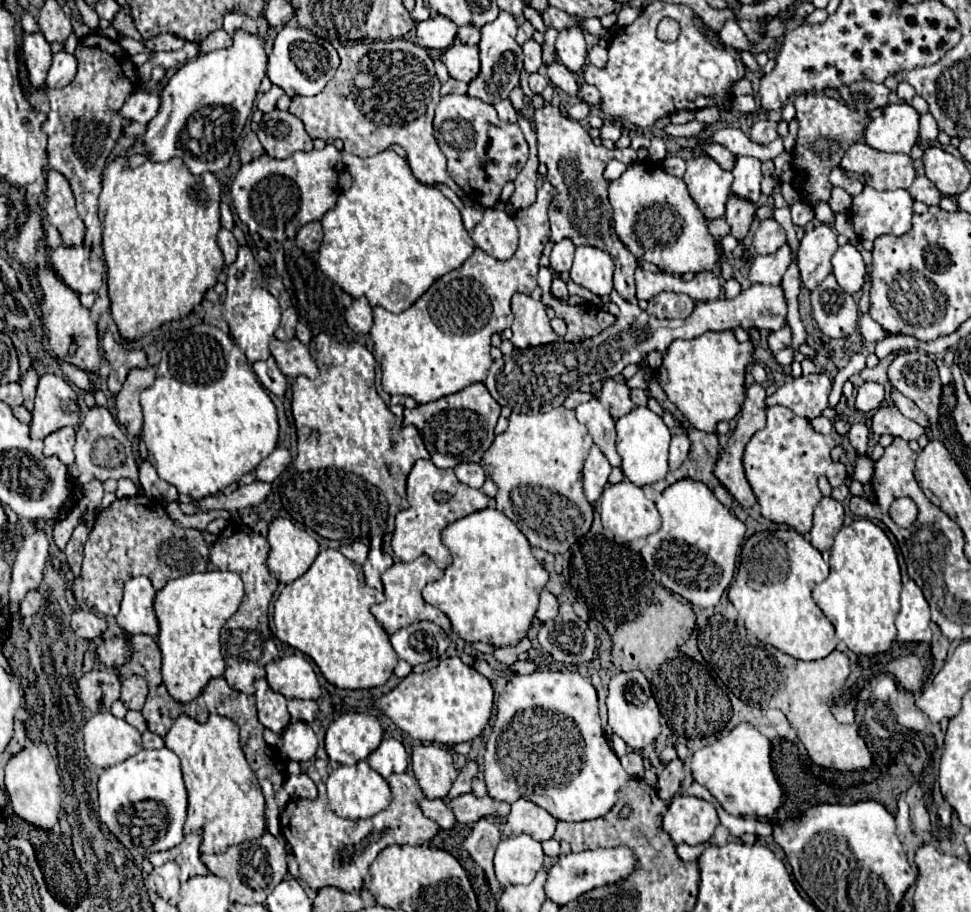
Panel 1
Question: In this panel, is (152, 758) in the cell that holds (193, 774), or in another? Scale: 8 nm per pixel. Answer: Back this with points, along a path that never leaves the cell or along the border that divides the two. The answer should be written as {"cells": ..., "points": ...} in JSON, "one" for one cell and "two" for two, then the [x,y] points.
{"cells":"two","points":[[165,746],[174,751],[181,761],[182,775],[187,791],[187,819],[183,828],[185,834]]}

